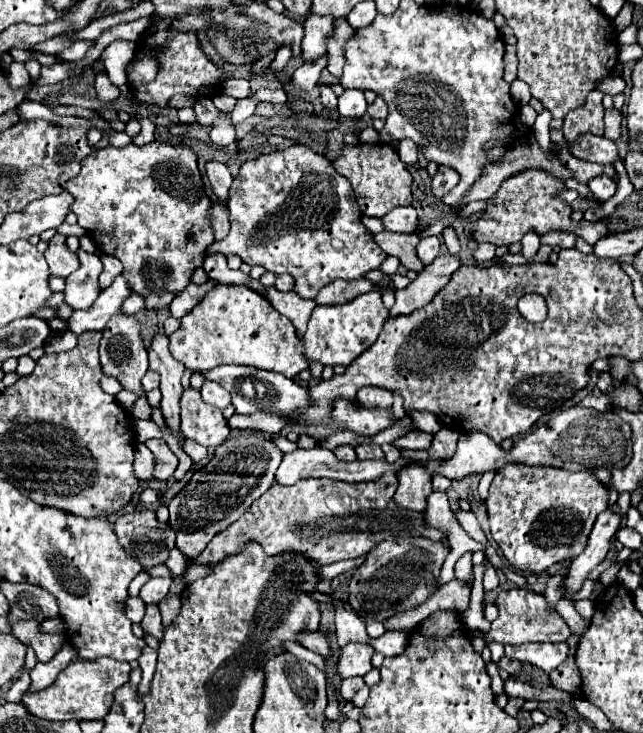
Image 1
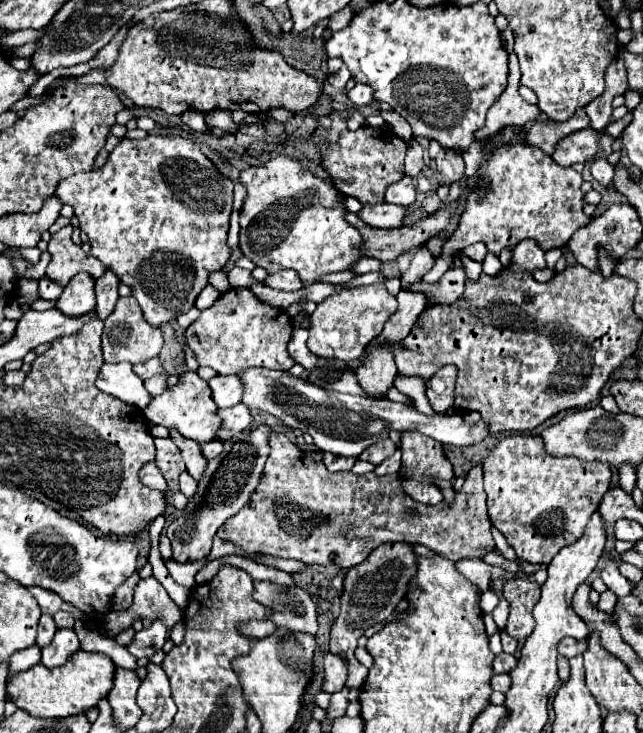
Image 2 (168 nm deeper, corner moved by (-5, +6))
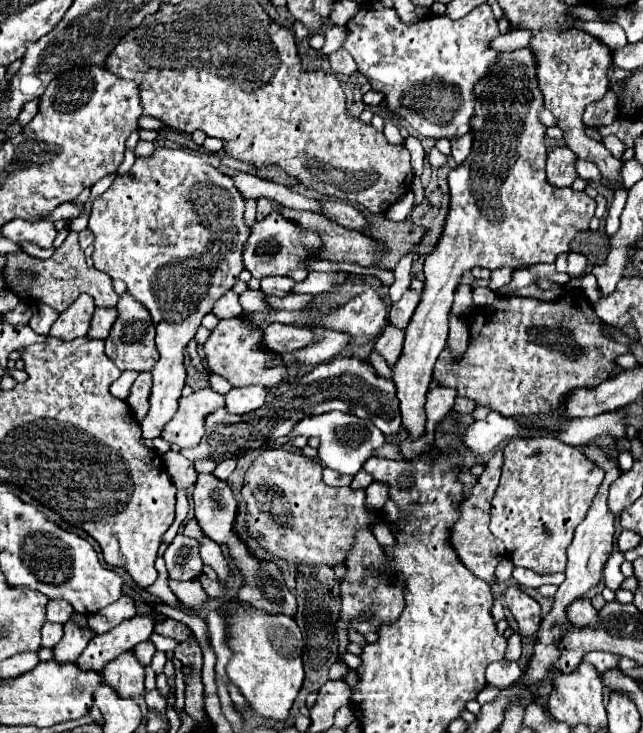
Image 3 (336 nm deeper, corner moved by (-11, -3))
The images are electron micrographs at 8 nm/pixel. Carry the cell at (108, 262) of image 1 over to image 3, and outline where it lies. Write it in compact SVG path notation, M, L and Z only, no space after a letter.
M95 308L87 338L89 340L105 340L109 336L109 330L111 330L115 318L117 318L117 310L115 308L107 308L107 310Z

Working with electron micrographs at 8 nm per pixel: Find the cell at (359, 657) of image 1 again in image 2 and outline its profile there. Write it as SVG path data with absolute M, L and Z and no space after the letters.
M327 653L325 655L325 679L323 679L323 691L335 693L341 691L349 675L349 663L341 653Z

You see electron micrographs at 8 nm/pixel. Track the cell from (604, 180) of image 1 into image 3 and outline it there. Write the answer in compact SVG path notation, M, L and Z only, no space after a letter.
M577 158L577 160L575 160L575 170L577 170L579 178L583 178L583 180L587 180L587 182L591 182L591 184L599 184L599 180L601 180L599 168L597 168L593 162L589 162L589 160Z

